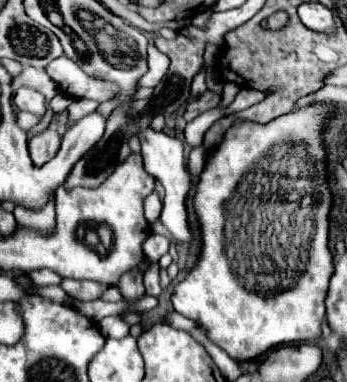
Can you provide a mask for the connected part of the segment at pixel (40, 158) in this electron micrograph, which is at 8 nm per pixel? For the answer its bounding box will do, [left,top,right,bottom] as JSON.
[28,129,60,167]

